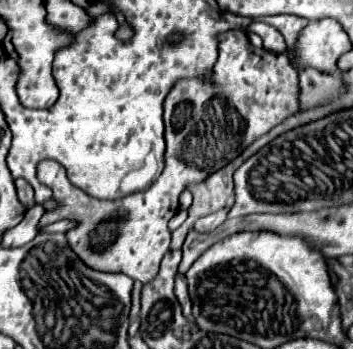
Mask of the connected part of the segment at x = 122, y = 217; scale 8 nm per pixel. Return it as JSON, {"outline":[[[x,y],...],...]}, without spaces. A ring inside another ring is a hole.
{"outline":[[[227,30],[219,36],[219,56],[207,78],[189,78],[177,82],[165,98],[165,170],[145,190],[119,200],[95,200],[77,190],[65,174],[65,168],[53,160],[39,164],[37,176],[53,190],[53,200],[61,206],[45,212],[39,227],[60,218],[79,220],[79,226],[67,232],[73,252],[93,270],[121,272],[147,284],[157,276],[161,258],[171,244],[167,222],[179,210],[179,194],[191,182],[201,182],[209,174],[229,164],[259,136],[299,110],[299,78],[285,54],[255,48],[245,30]]]}

